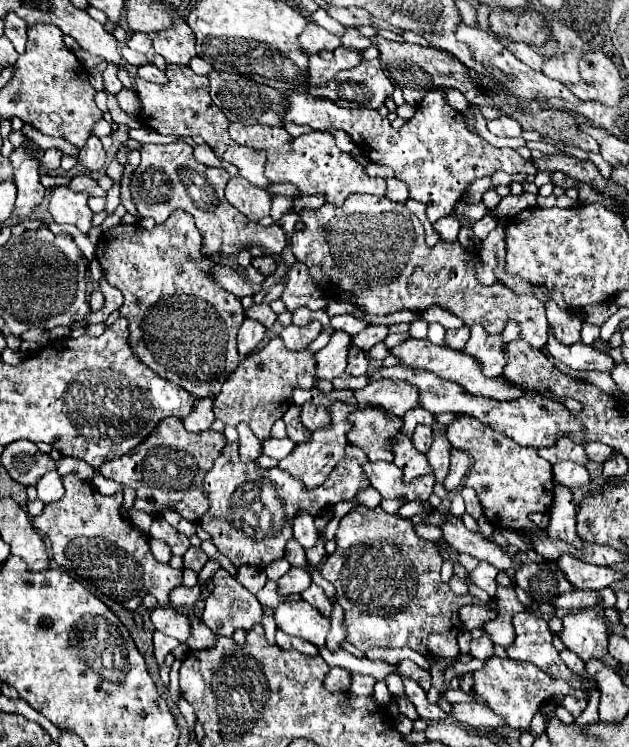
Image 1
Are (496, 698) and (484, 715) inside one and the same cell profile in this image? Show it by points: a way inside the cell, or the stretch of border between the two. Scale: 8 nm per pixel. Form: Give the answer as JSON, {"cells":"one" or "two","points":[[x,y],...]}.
{"cells":"two","points":[[476,701],[485,703],[487,706],[490,706],[497,714],[499,714],[499,716],[502,716],[507,721],[509,730]]}

